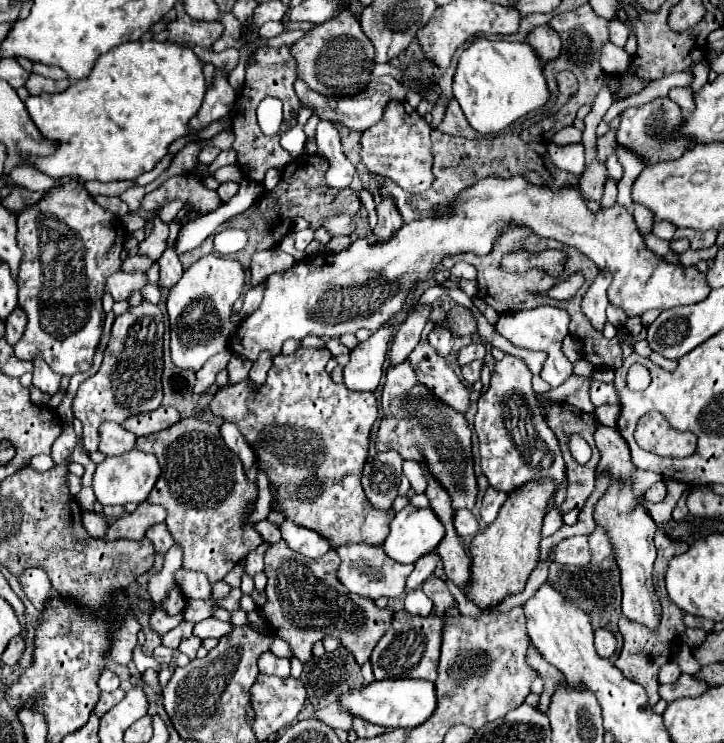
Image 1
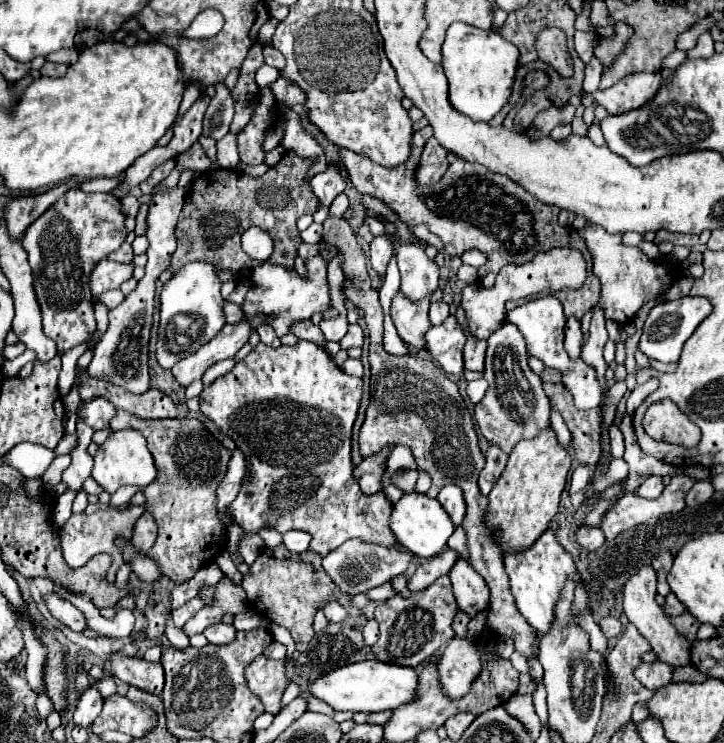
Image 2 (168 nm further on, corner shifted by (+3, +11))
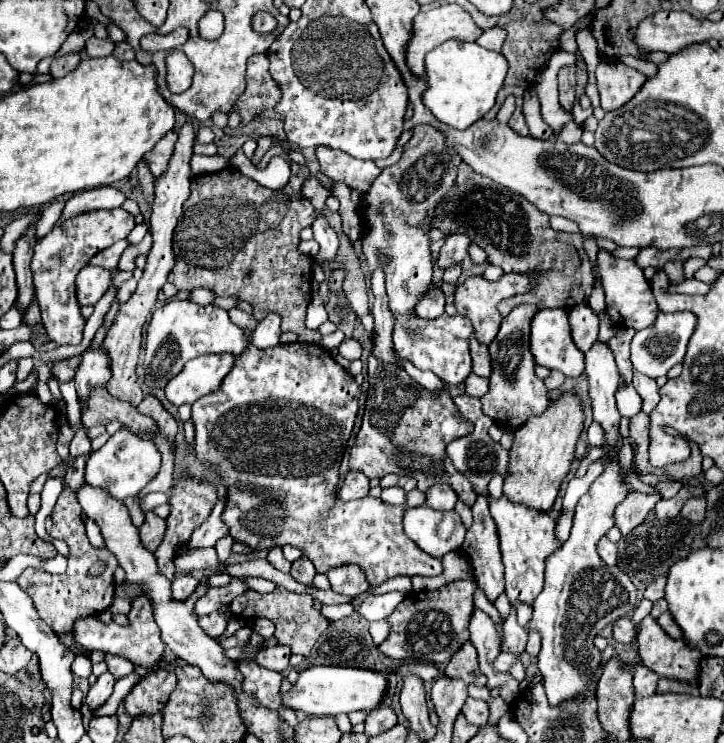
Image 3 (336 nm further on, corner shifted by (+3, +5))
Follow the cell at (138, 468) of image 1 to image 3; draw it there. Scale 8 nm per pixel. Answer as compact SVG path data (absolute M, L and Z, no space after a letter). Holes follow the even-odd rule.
M119 430L103 444L103 448L91 452L85 470L85 482L97 488L105 488L115 498L125 500L127 496L135 496L141 488L145 488L157 476L159 466L161 466L161 454L155 442L141 440L137 434L129 430Z

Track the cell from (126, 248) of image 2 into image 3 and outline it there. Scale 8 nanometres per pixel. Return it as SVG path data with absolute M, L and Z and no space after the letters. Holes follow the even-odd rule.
M119 240L113 246L109 246L107 250L101 250L99 254L95 254L95 258L91 258L89 264L113 270L113 268L117 268L117 262L119 262L119 258L127 246L129 246L129 240Z

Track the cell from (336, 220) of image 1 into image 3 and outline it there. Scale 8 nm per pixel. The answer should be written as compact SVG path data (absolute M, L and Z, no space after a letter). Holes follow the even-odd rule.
M451 234L445 240L445 246L441 248L441 254L437 258L441 268L453 266L455 262L461 262L467 256L467 248L471 244L471 238L467 238L467 234Z

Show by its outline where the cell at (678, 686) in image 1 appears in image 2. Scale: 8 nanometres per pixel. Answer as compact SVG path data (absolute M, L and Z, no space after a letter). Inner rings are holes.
M653 662L653 664L641 664L635 668L635 678L651 690L659 690L667 684L671 684L671 672L673 668L663 662Z

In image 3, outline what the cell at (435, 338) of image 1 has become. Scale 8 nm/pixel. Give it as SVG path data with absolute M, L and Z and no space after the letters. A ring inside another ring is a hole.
M431 284L415 304L415 314L421 318L437 318L445 312L443 308L445 308L445 294L437 284Z

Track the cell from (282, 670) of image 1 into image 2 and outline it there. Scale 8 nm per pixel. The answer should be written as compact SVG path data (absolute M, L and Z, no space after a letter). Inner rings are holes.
M271 642L271 644L267 646L267 650L265 650L265 656L267 656L267 658L273 658L273 660L283 660L283 658L285 658L285 652L287 652L287 648L285 648L283 644Z

